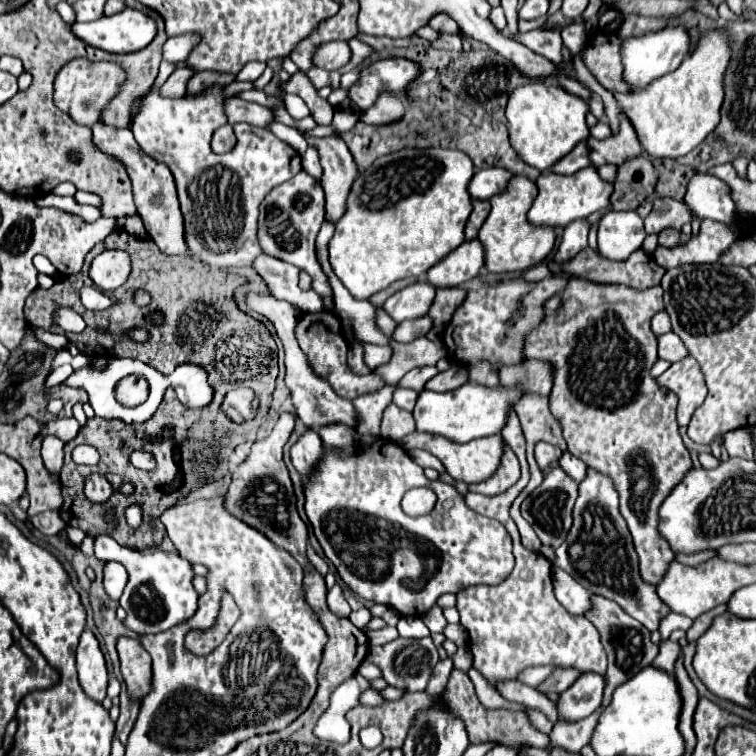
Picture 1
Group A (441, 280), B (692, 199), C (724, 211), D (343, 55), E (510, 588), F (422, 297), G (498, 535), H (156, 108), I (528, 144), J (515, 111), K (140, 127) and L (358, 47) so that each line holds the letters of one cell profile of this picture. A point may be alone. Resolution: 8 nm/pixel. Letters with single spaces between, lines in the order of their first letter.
A
B C
D
E
F
G
H K
I J
L

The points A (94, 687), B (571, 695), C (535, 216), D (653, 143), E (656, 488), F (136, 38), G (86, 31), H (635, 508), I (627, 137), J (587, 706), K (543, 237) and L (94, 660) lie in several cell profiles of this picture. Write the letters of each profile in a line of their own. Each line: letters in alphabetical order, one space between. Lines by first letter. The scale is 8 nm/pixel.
A L
B J
C
D
E H
F G
I
K

